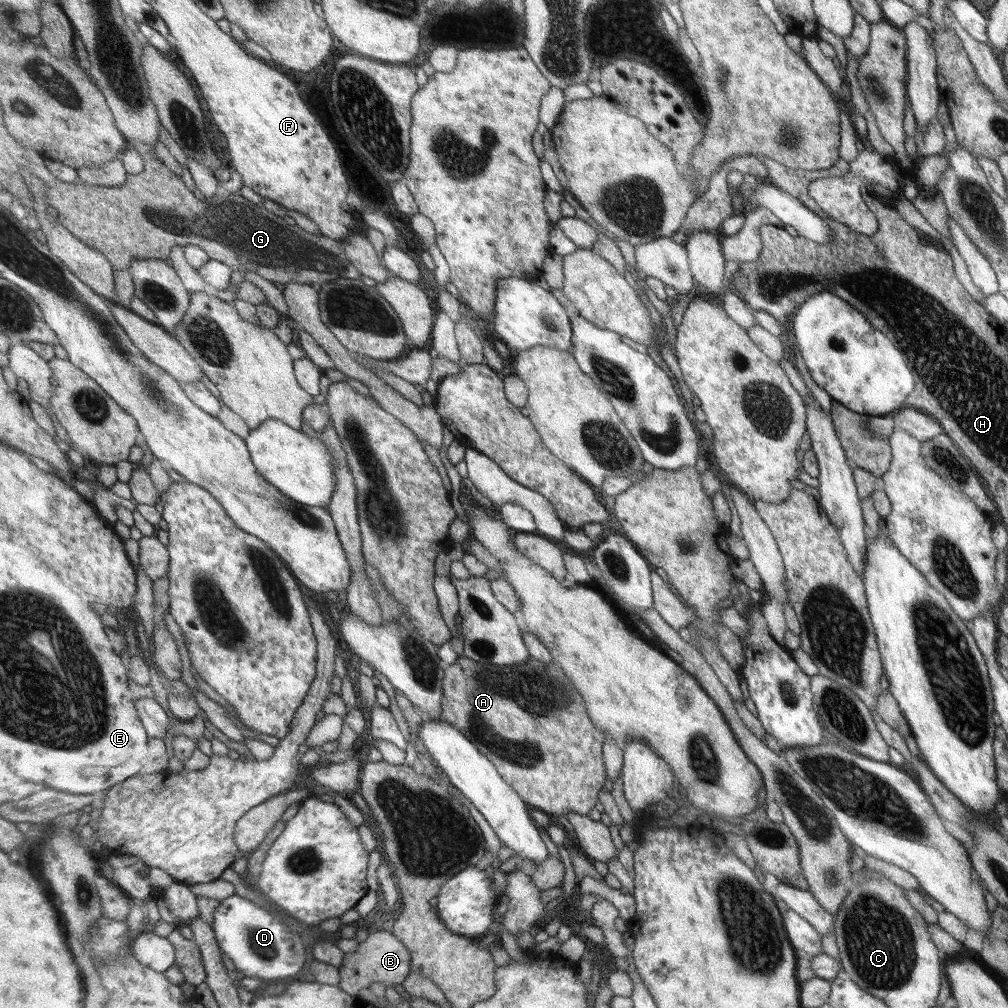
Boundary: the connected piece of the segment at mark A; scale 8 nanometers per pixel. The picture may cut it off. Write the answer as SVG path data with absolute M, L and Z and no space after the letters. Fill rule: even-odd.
M461 655L458 662L446 667L446 678L444 679L444 697L442 700L443 718L442 721L452 723L461 732L475 743L475 746L485 755L494 761L498 771L502 773L503 778L523 797L530 808L537 808L540 811L551 814L567 814L567 812L578 812L587 816L597 802L600 802L600 792L605 788L608 770L606 769L606 760L604 759L604 744L606 734L591 720L590 713L587 712L584 698L576 687L576 684L566 675L565 669L557 661L544 663L533 655L526 662L514 665L496 665L493 663L479 663Z

